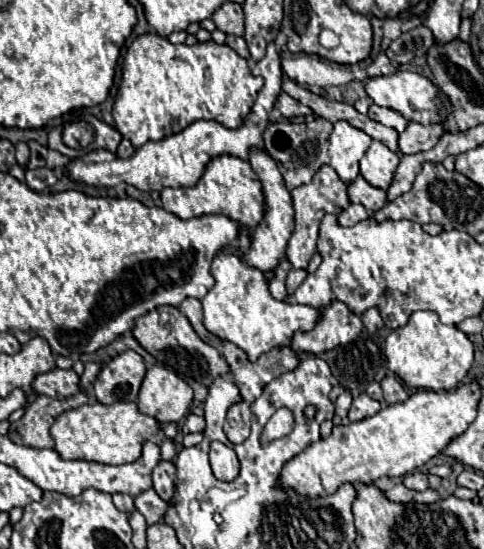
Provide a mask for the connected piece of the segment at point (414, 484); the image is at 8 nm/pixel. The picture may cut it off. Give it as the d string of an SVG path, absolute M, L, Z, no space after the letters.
M413 471L413 473L407 473L403 477L403 485L407 489L415 489L415 491L425 491L427 489L427 475L421 473L421 471Z

